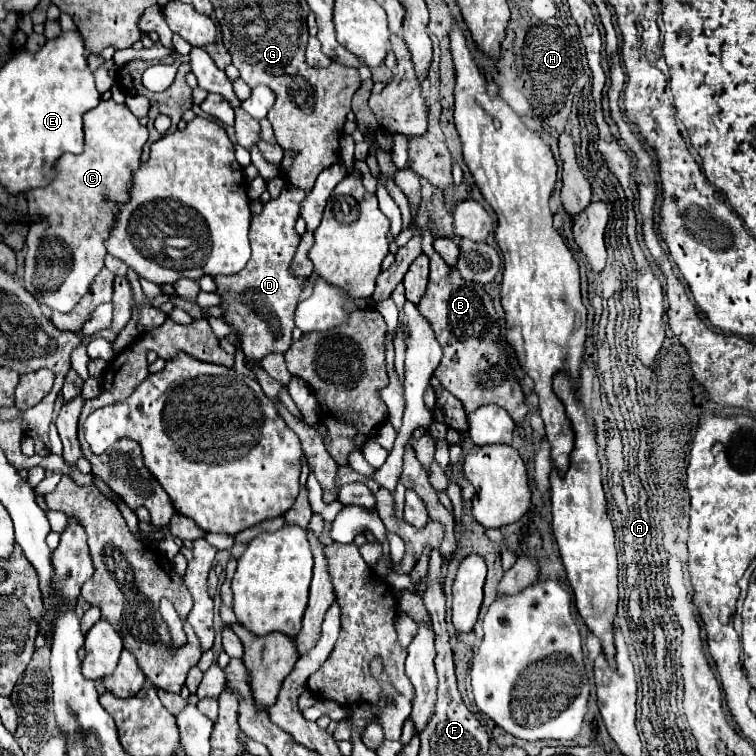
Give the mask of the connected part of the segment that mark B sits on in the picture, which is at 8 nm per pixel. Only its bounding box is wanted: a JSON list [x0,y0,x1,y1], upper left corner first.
[418,231,528,423]

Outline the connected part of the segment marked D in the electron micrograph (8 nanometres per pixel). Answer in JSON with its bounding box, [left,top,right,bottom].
[216,185,306,361]

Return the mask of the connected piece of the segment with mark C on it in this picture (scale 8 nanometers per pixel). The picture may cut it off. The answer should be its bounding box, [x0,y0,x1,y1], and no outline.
[24,99,148,311]

